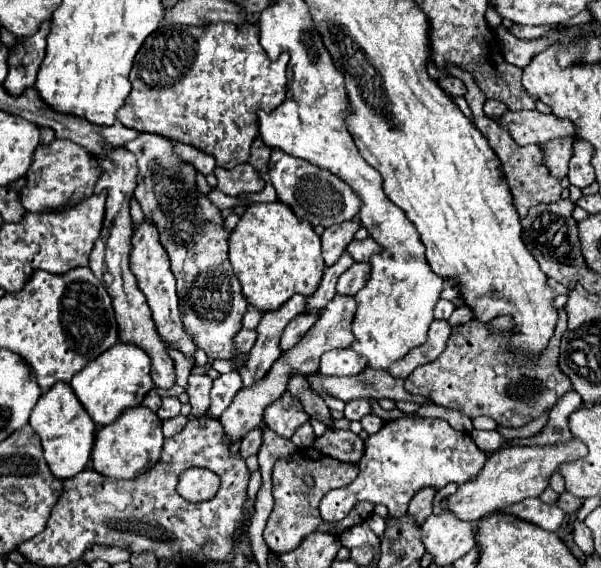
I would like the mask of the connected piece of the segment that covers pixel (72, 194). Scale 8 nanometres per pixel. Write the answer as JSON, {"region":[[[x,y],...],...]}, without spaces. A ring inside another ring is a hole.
{"region":[[[53,140],[47,146],[39,146],[33,154],[33,164],[25,174],[27,184],[21,190],[21,202],[29,212],[41,213],[63,208],[67,204],[75,204],[93,192],[93,186],[99,178],[99,166],[85,148],[69,142],[69,140]],[[51,188],[57,188],[53,190]]]}

